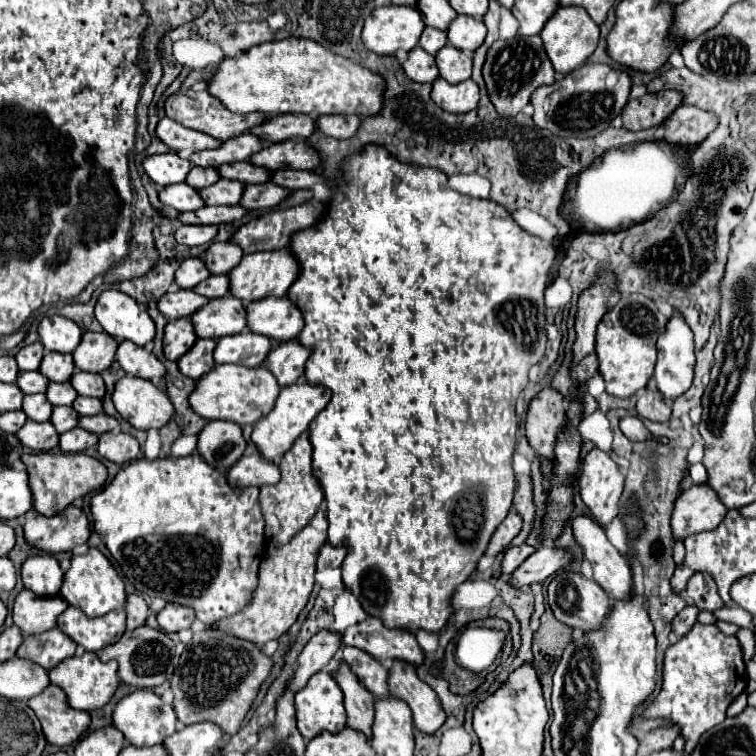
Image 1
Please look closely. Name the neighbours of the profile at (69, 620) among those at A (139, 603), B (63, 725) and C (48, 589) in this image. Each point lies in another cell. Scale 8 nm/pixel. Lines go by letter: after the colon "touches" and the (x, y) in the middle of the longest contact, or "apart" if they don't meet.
A: touches (125, 619)
B: apart
C: apart

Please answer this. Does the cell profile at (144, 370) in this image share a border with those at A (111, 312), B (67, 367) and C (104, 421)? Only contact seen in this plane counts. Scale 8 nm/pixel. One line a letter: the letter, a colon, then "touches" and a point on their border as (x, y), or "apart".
A: touches (132, 342)
B: apart
C: apart

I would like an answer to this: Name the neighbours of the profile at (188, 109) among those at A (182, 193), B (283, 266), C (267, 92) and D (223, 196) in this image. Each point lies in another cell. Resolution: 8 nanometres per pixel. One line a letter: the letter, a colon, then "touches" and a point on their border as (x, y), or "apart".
A: apart
B: apart
C: touches (236, 112)
D: apart

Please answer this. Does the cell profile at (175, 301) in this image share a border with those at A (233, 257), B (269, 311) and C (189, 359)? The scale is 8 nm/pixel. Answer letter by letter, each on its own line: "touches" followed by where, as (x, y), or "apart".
A: apart
B: apart
C: apart

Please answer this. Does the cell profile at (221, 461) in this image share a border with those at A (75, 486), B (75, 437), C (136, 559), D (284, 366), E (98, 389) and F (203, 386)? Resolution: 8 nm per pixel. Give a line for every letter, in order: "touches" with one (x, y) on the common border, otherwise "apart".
A: apart
B: apart
C: touches (211, 464)
D: apart
E: apart
F: touches (226, 420)

